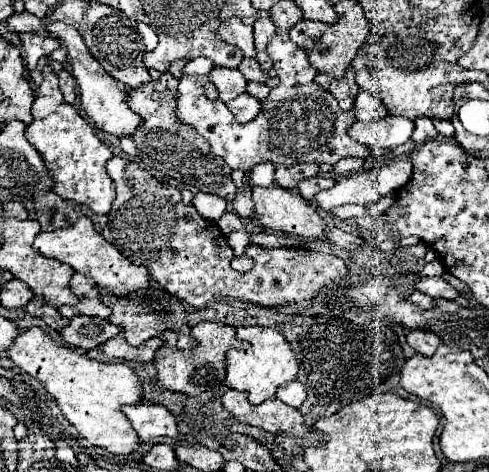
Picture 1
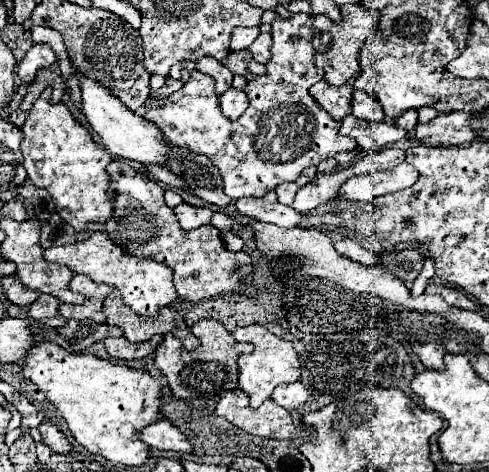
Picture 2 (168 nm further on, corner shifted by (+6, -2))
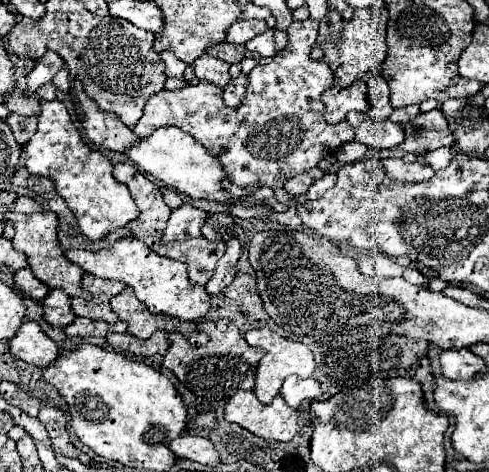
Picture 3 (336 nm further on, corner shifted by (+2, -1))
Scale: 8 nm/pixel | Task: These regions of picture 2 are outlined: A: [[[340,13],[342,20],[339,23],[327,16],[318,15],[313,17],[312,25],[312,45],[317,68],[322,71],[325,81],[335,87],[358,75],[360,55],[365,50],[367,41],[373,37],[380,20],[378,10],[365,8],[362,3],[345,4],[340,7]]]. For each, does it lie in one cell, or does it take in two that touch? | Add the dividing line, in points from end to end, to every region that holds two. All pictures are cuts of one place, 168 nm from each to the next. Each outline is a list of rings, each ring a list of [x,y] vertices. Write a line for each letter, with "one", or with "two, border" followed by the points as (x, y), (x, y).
A: one

